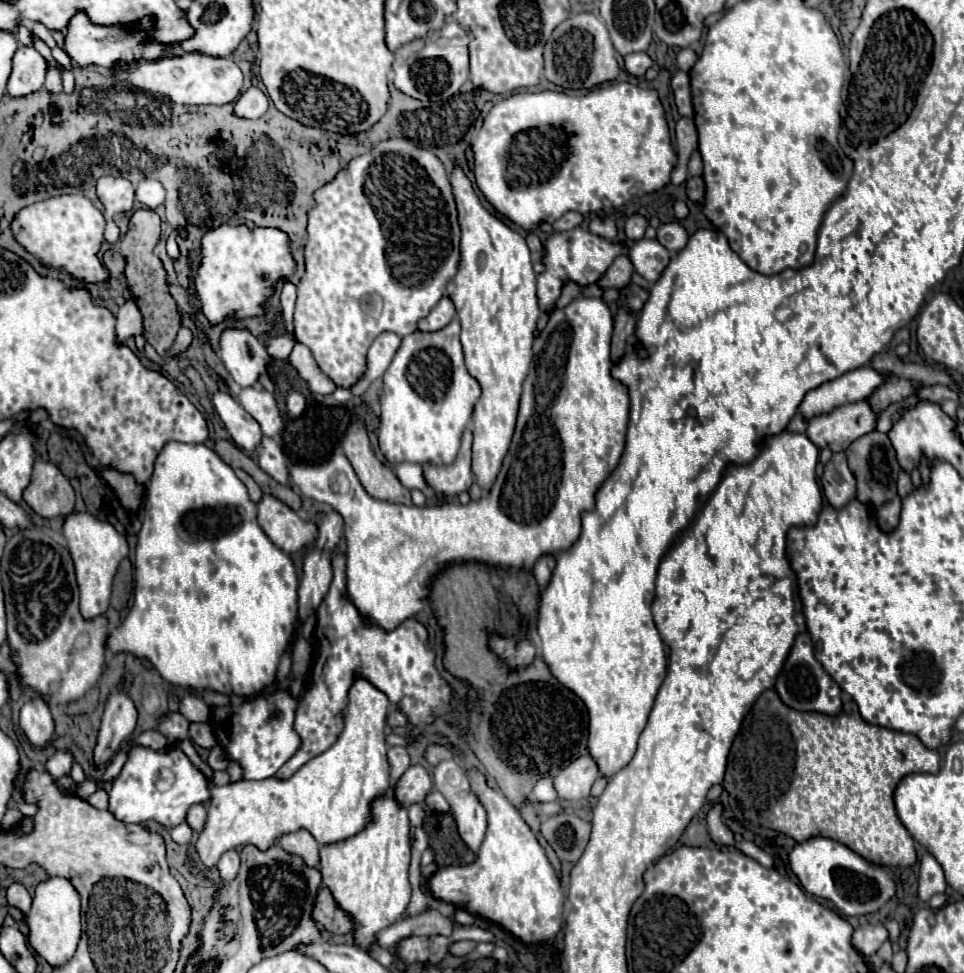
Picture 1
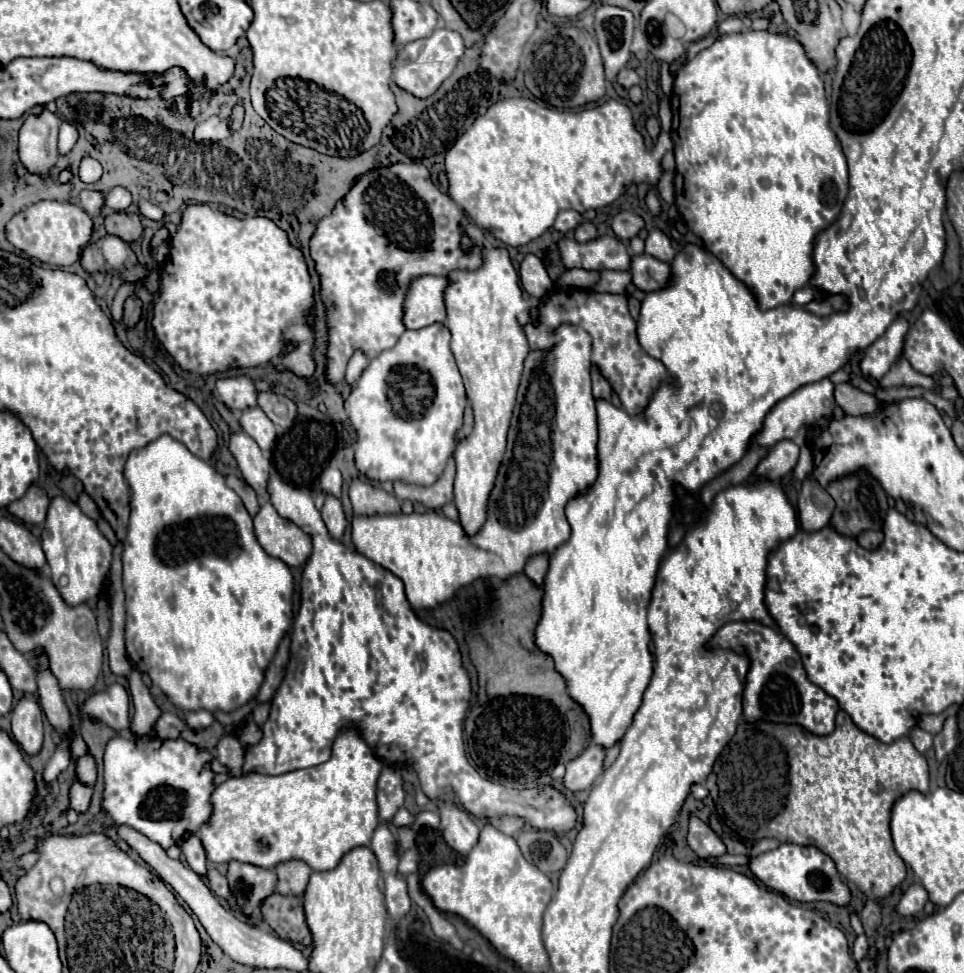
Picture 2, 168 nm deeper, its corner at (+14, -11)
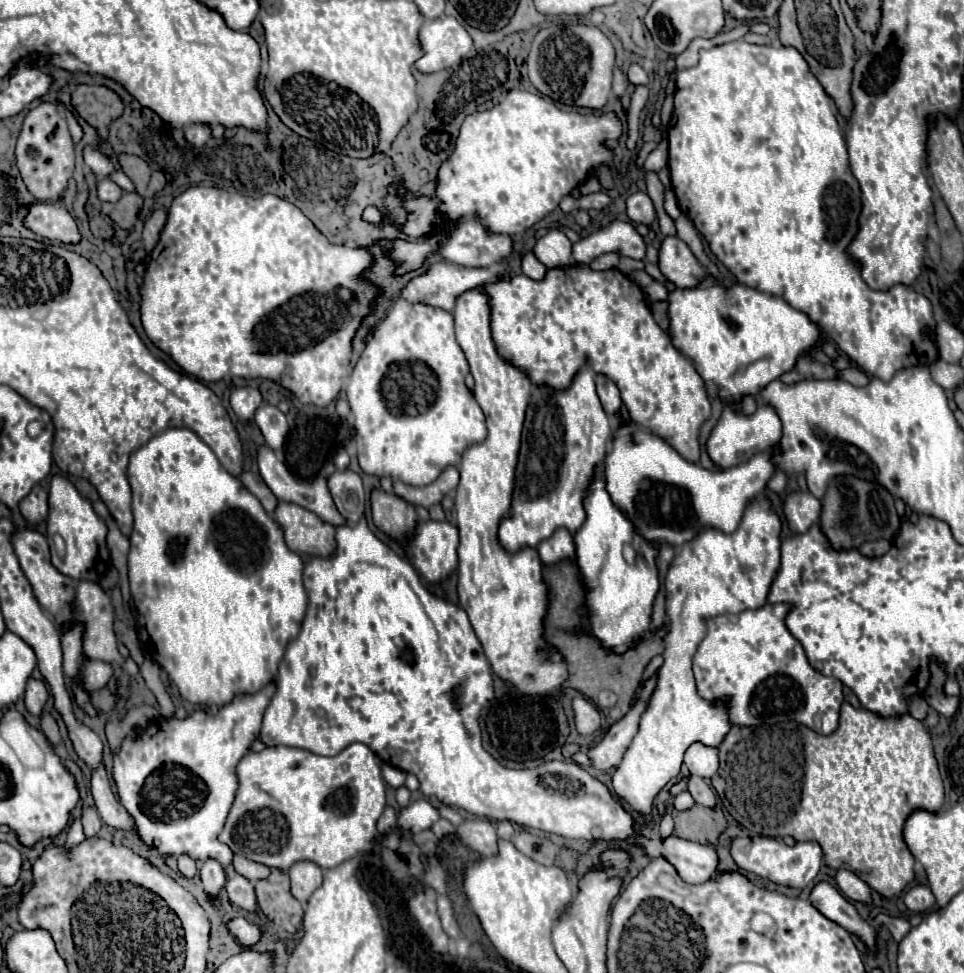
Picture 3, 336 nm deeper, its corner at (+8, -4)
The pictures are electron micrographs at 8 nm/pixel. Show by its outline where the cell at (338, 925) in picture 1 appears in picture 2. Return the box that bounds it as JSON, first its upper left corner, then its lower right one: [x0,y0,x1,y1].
[260,891,312,945]

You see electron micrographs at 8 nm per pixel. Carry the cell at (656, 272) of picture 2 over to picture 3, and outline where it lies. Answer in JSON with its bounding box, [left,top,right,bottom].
[658,236,706,288]

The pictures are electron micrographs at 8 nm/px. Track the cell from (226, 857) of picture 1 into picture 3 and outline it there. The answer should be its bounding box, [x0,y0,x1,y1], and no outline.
[226,874,258,912]

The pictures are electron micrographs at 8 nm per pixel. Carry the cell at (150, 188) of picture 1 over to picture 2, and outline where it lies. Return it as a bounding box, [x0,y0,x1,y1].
[104,187,132,211]

